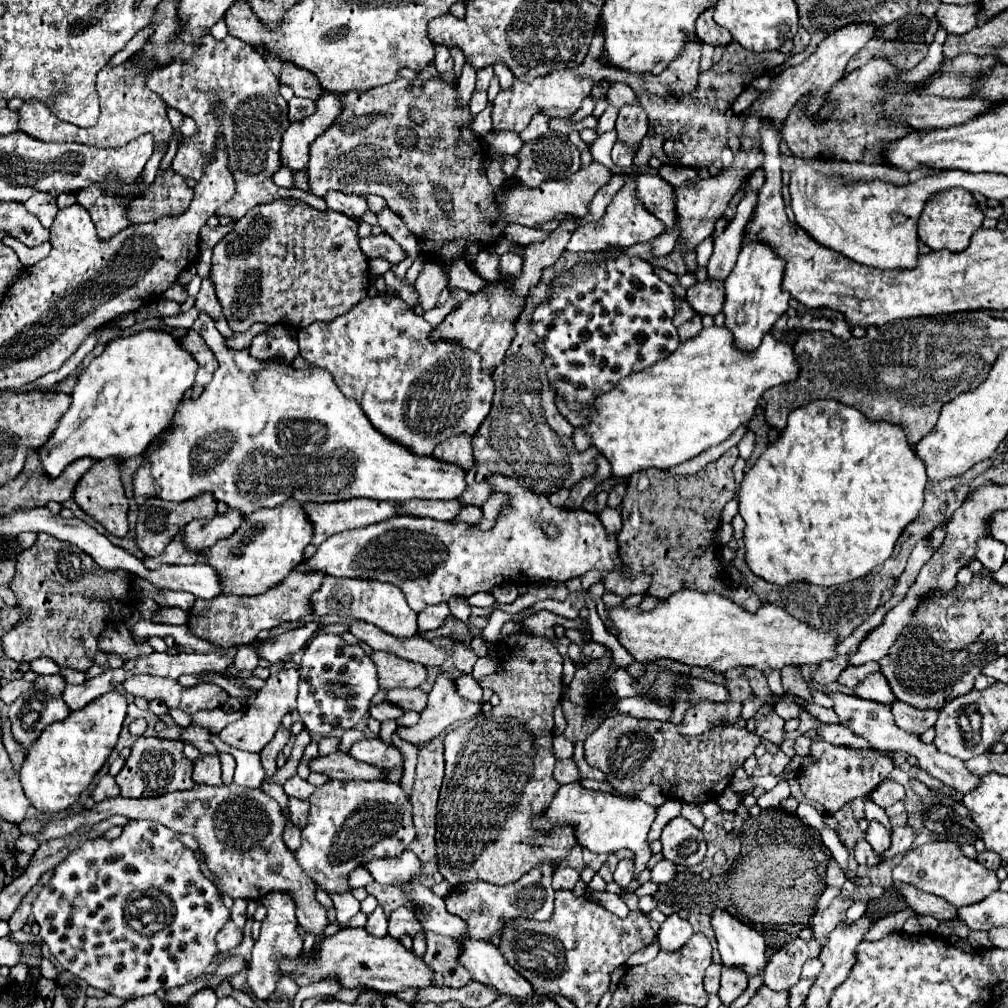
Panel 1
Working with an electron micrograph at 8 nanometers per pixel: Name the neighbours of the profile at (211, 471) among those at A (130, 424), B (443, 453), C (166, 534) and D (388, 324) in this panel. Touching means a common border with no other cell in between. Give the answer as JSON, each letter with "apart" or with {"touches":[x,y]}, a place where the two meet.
{"A":{"touches":[171,418]},"B":{"touches":[449,462]},"C":{"touches":[181,501]},"D":{"touches":[366,414]}}

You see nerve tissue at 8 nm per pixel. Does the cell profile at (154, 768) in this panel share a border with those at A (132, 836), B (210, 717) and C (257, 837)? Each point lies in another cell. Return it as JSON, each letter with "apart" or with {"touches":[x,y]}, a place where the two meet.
{"A":"apart","B":"apart","C":{"touches":[157,795]}}

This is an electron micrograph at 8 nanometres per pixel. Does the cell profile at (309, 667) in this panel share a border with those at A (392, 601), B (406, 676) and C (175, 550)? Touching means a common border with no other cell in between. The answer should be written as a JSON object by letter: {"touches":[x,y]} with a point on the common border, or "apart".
{"A":"apart","B":{"touches":[377,671]},"C":"apart"}

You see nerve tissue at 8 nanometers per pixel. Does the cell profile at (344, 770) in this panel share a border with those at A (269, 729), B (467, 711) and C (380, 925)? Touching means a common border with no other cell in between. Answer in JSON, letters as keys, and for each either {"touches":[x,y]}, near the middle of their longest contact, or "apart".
{"A":"apart","B":"apart","C":"apart"}

